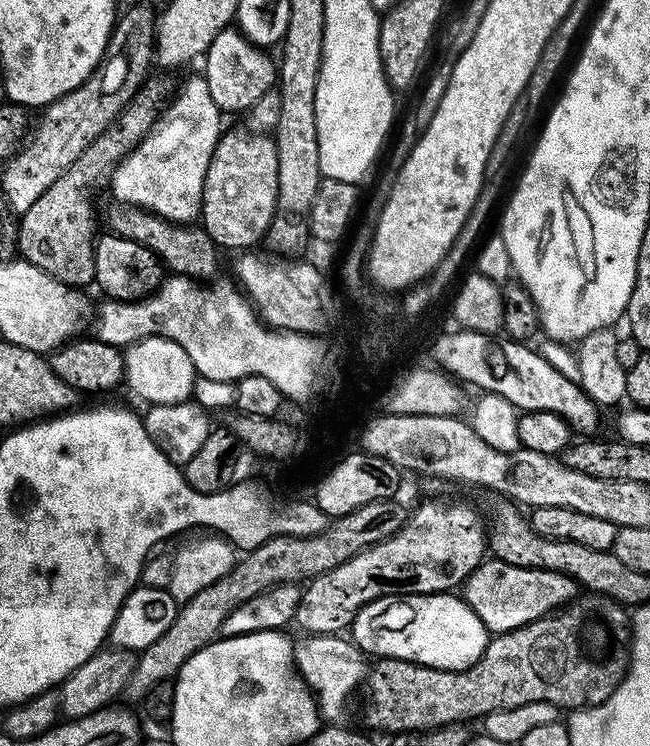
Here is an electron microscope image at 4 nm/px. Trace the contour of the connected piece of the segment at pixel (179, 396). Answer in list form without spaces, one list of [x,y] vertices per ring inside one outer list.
[[[150,336],[127,346],[124,352],[124,379],[127,387],[132,387],[133,394],[148,400],[149,405],[183,404],[193,399],[198,373],[190,362],[190,354],[186,354],[178,342]]]

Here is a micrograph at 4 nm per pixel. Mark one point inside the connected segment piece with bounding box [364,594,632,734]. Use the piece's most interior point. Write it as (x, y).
(575, 658)

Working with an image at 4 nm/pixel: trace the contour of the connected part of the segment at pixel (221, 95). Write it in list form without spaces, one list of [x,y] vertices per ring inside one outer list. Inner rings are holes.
[[[235,27],[224,28],[210,42],[207,52],[202,57],[202,75],[210,88],[210,95],[215,106],[224,114],[229,112],[247,113],[254,107],[262,94],[273,91],[278,84],[278,64],[268,57],[265,49],[250,43],[243,32]]]

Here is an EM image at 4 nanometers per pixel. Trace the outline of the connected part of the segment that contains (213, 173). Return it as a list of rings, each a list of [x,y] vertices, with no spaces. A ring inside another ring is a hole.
[[[225,131],[214,151],[206,178],[200,222],[221,249],[248,250],[265,239],[275,212],[278,190],[278,156],[273,137],[266,134]]]

